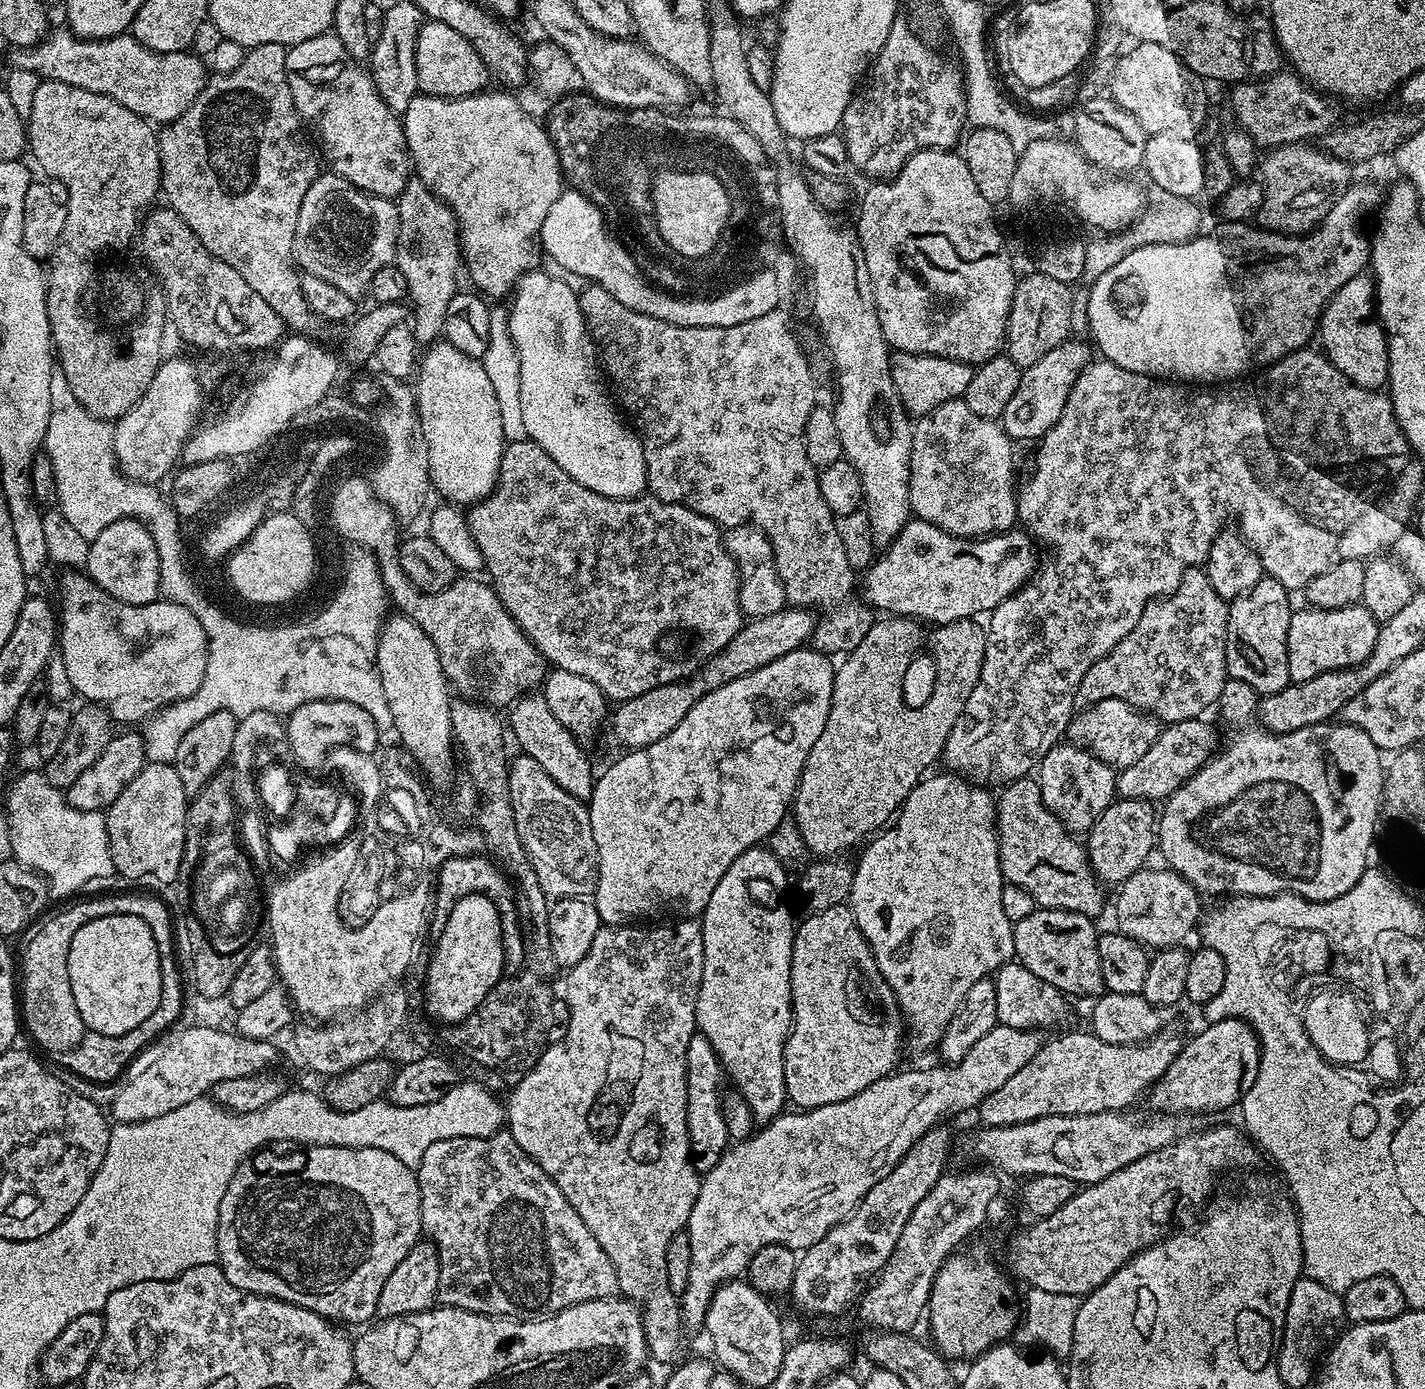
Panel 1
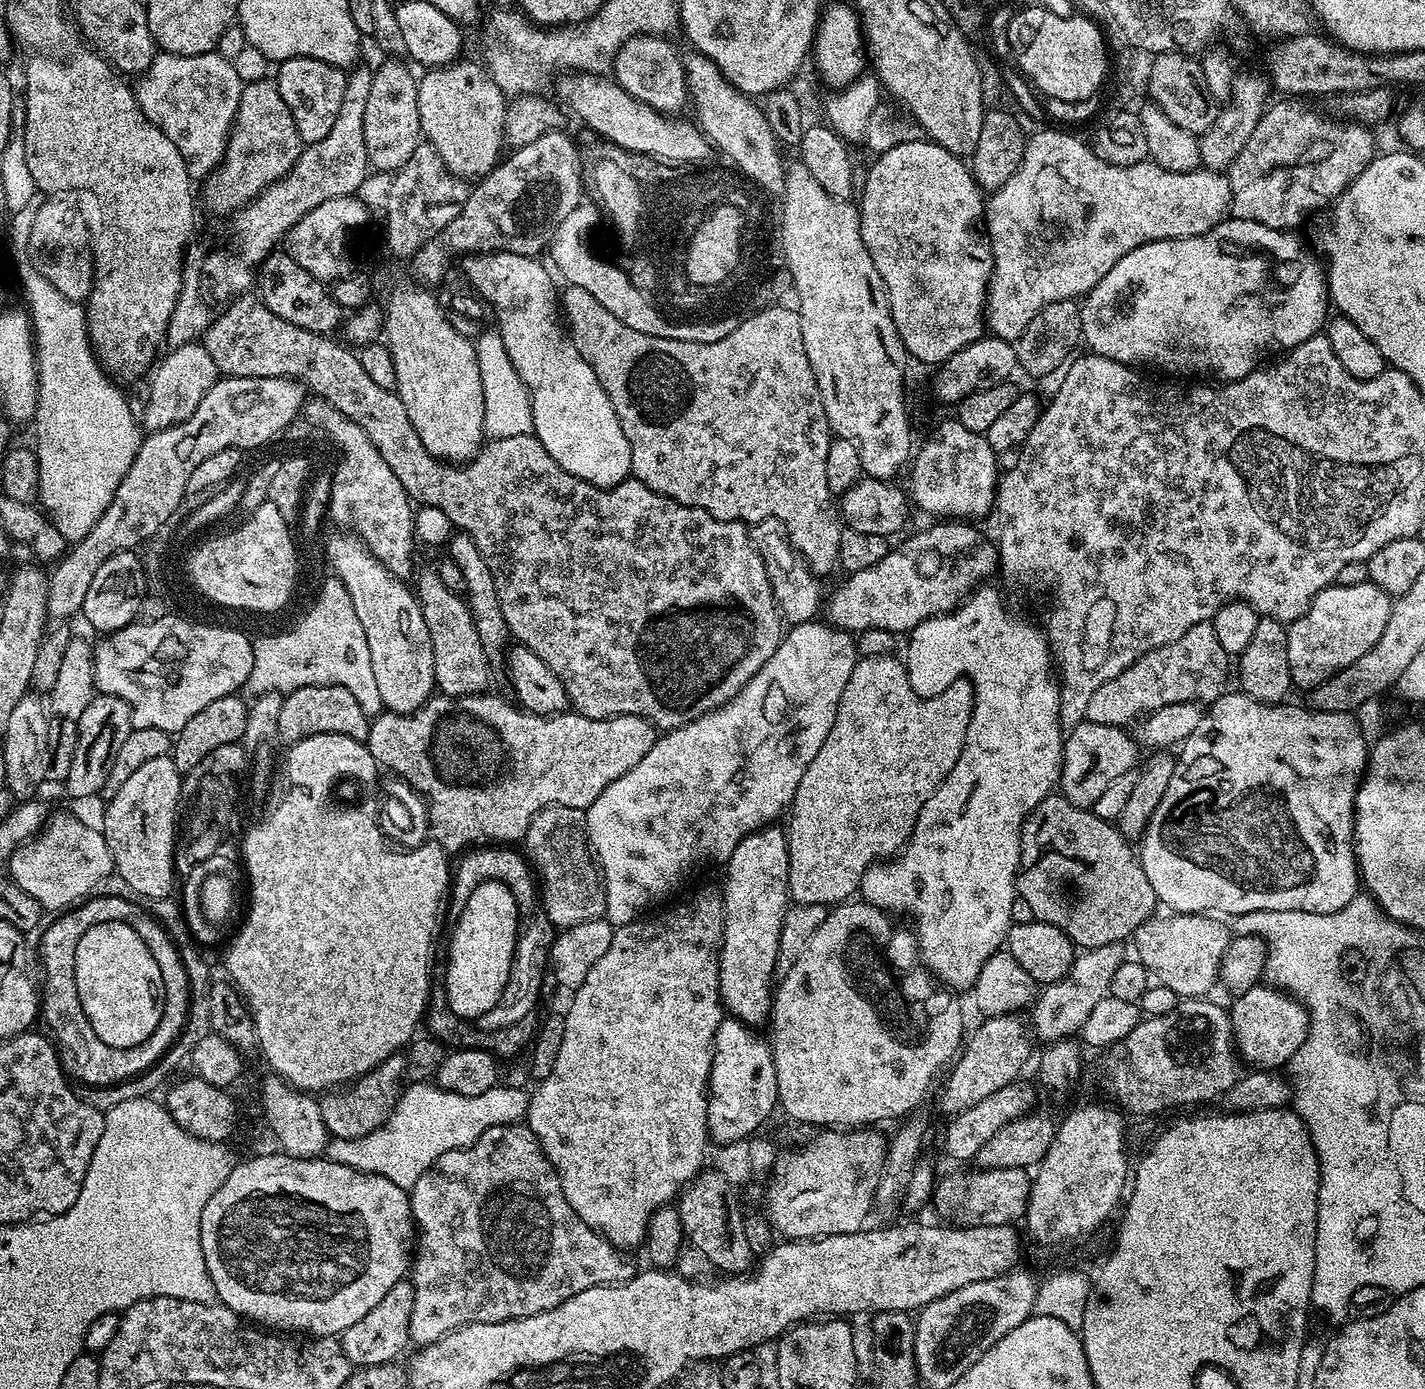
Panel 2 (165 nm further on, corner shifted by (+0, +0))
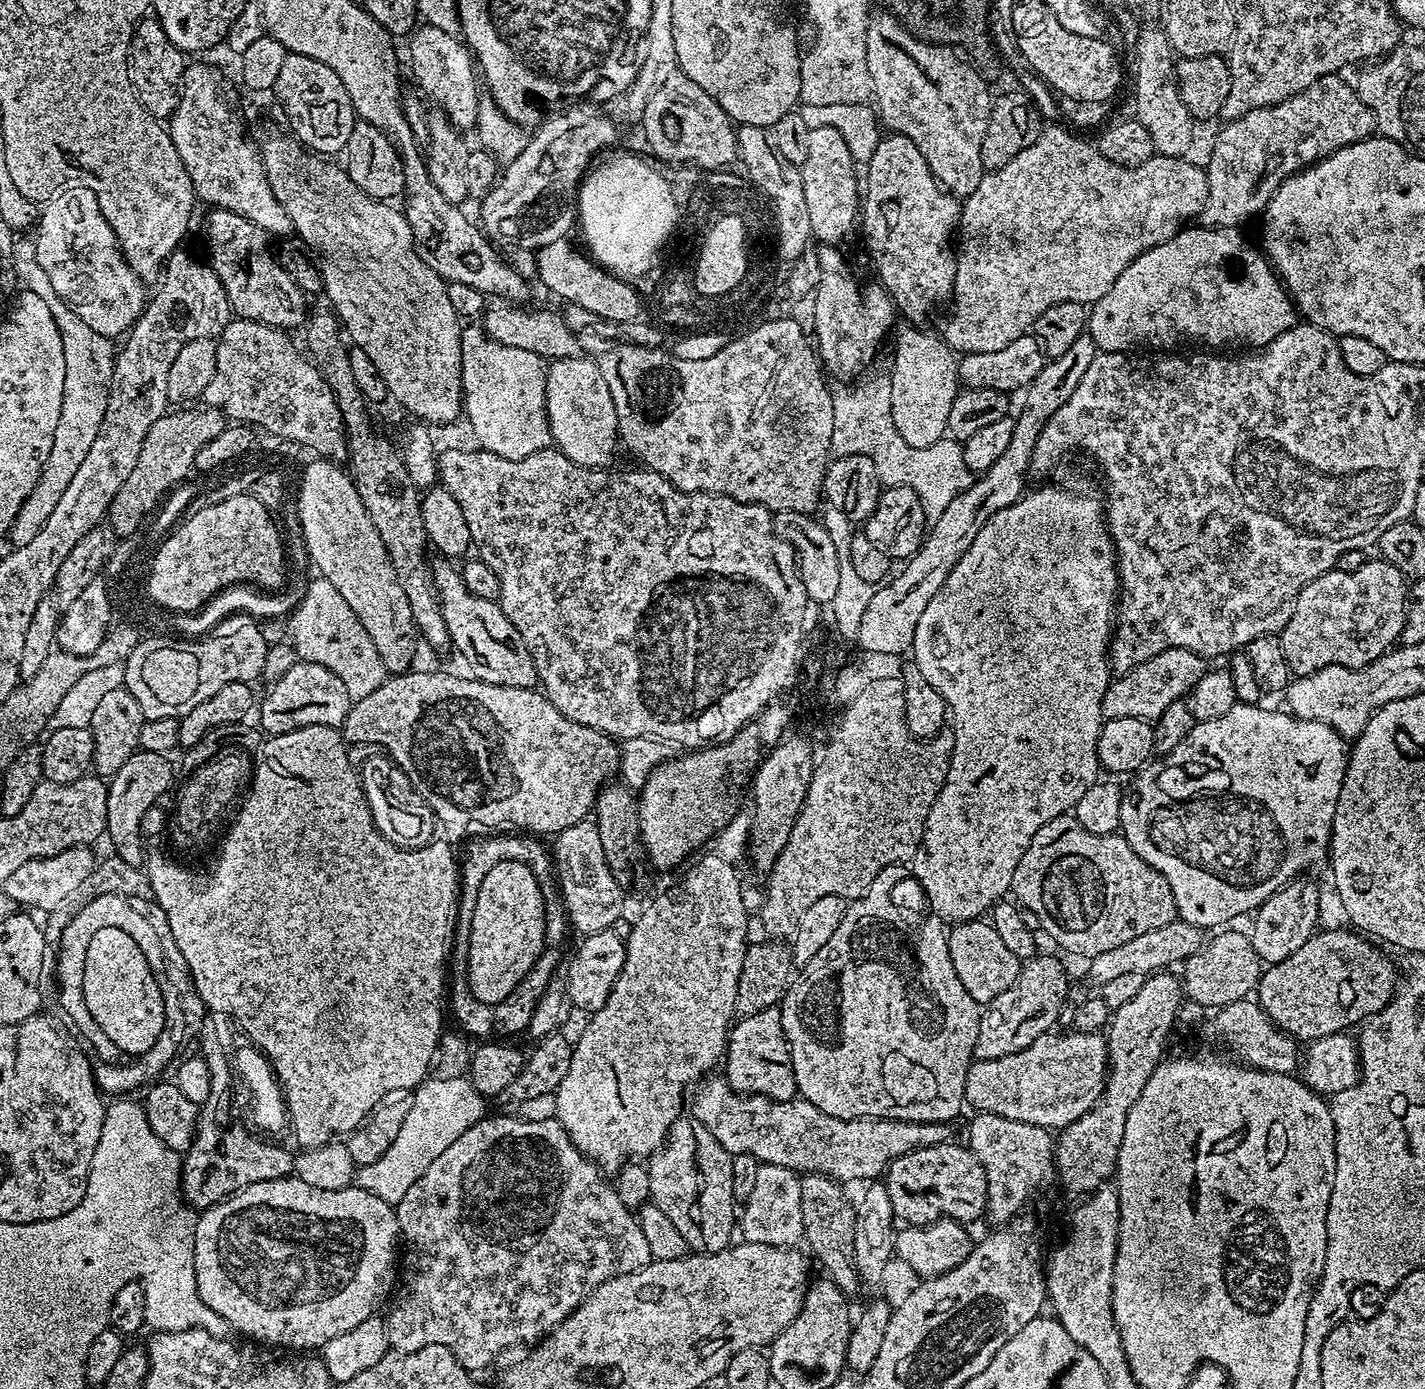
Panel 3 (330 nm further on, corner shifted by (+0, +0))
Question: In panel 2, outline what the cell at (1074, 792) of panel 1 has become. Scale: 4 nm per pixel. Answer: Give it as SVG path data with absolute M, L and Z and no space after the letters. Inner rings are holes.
M1080 721L1064 738L1064 757L1060 767L1059 791L1064 799L1079 808L1091 809L1094 802L1122 774L1133 771L1137 766L1141 749L1123 727L1102 722Z

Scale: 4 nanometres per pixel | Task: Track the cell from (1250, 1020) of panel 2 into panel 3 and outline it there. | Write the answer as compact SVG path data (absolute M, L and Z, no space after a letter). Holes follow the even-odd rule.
M1344 928L1317 931L1302 950L1294 950L1290 958L1261 971L1255 999L1265 1014L1297 1041L1311 1042L1351 1029L1351 1024L1359 1026L1381 1012L1396 994L1397 965L1391 964L1371 939Z

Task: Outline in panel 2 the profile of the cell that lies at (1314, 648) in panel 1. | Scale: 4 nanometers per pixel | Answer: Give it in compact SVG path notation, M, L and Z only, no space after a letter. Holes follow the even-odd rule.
M1371 582L1358 586L1342 586L1335 583L1310 602L1306 614L1287 625L1288 657L1292 683L1297 689L1317 688L1326 678L1341 672L1350 662L1358 662L1370 646L1382 638L1386 622L1390 618L1393 597Z

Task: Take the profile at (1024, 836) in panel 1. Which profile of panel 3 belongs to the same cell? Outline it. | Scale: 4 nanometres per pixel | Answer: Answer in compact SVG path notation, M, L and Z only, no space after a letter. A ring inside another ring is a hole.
M1065 814L1046 822L1046 826L1042 826L1042 830L1038 830L1038 834L1034 834L1030 846L1026 846L1026 854L1022 854L1022 862L1018 862L1018 870L1014 870L1010 892L1018 901L1021 909L1024 908L1038 914L1043 935L1048 935L1058 947L1065 948L1066 951L1073 952L1076 956L1085 956L1085 958L1106 954L1108 950L1114 950L1114 946L1122 946L1126 942L1130 942L1130 938L1138 938L1138 934L1146 934L1149 930L1158 930L1158 926L1166 926L1166 922L1177 919L1176 903L1174 902L1174 894L1170 890L1170 882L1166 882L1166 878L1162 878L1162 874L1158 874L1158 870L1154 870L1154 866L1147 864L1133 850L1128 839L1123 834L1111 836L1090 834L1072 814Z

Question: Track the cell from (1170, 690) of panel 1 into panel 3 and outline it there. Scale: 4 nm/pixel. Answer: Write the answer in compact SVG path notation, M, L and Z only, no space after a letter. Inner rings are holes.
M1185 648L1162 650L1162 654L1154 654L1146 662L1131 668L1119 678L1109 683L1106 694L1102 698L1102 710L1105 717L1142 718L1155 722L1170 706L1170 702L1183 700L1191 693L1194 685L1204 676L1206 671L1205 657L1194 654Z

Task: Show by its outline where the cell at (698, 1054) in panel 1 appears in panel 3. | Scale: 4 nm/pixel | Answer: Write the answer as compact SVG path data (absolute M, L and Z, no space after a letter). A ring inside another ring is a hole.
M779 1007L758 1014L739 1017L728 1033L728 1047L722 1061L723 1075L735 1092L749 1096L765 1096L771 1100L797 1099L792 1055L782 1030Z

